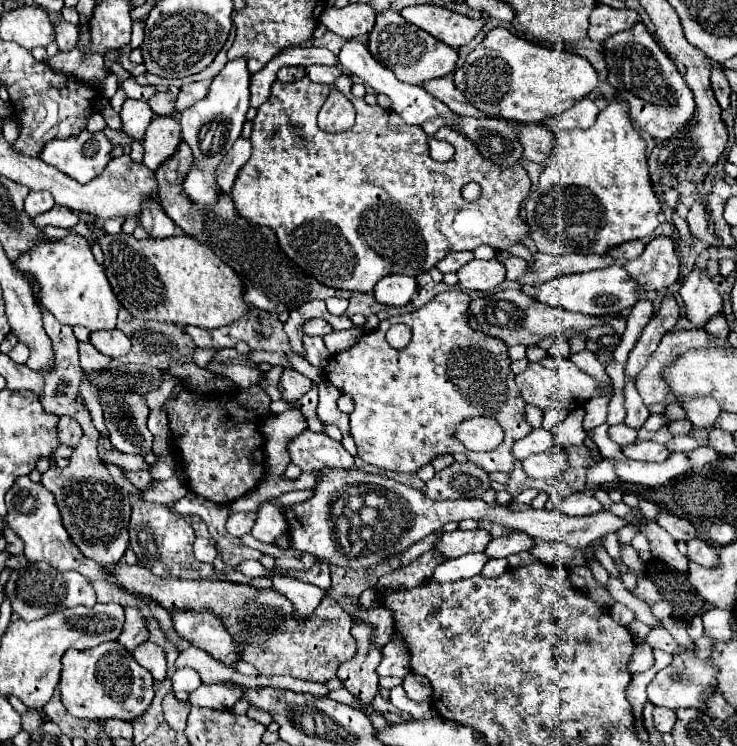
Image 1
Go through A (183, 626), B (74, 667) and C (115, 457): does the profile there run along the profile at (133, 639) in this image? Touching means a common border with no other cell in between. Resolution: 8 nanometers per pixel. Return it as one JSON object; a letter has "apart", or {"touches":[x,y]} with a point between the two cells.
{"A":"apart","B":{"touches":[123,646]},"C":"apart"}

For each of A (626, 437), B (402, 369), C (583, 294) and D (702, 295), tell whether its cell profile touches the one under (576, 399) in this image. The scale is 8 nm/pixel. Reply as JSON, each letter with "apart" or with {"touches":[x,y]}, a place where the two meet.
{"A":"apart","B":{"touches":[519,391]},"C":"apart","D":"apart"}

